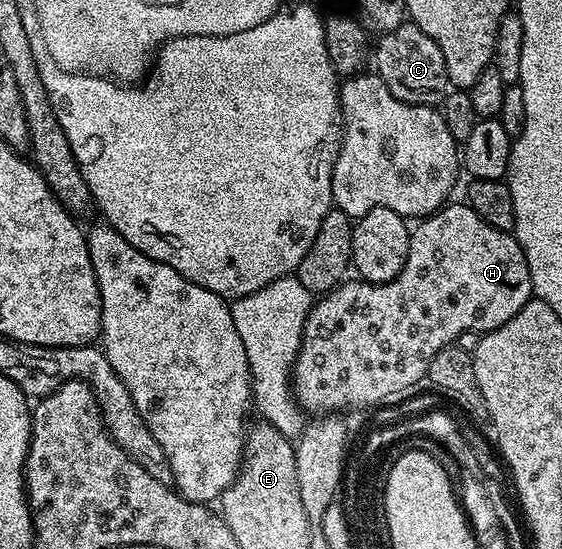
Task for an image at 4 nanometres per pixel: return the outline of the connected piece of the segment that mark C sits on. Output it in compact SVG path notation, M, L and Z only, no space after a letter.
M404 21L397 29L382 32L378 36L379 44L373 47L374 74L385 81L389 93L406 103L416 103L422 107L442 104L449 90L445 57L433 37L421 33L416 23Z

